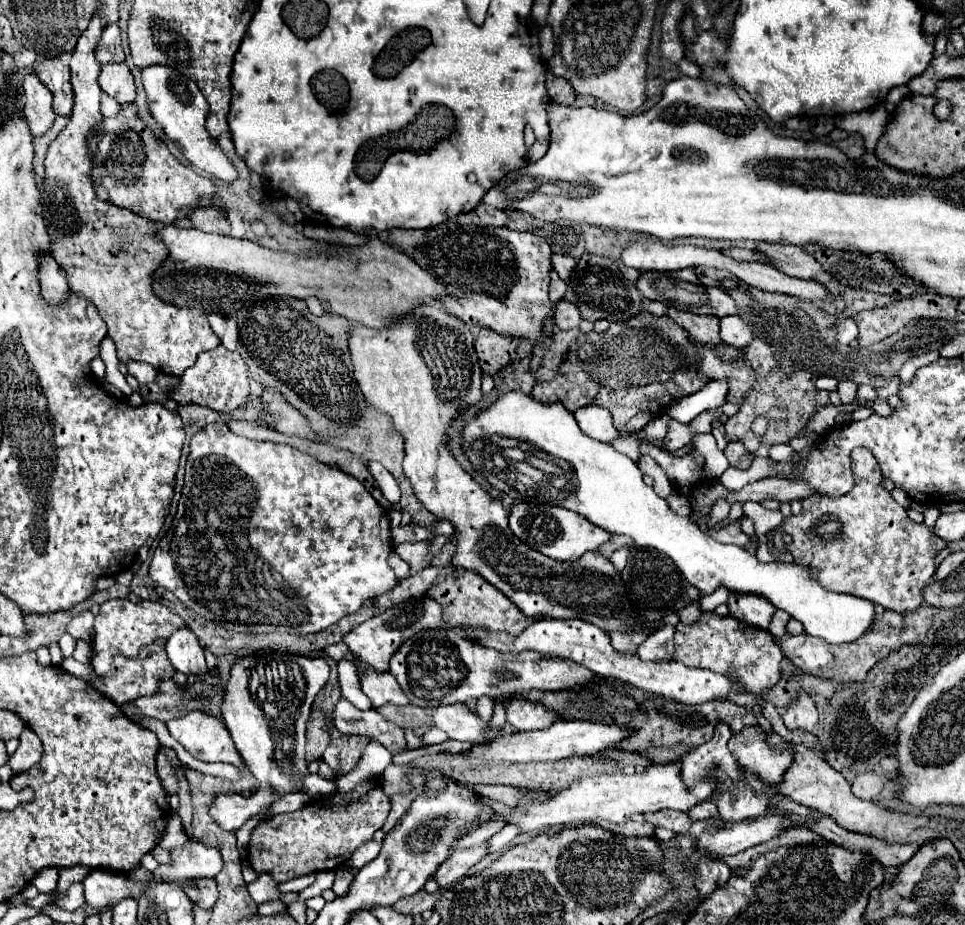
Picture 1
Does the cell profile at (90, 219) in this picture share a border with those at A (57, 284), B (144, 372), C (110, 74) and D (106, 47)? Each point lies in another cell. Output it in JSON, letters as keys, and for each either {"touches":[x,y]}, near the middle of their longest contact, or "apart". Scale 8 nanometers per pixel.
{"A":{"touches":[63,270]},"B":{"touches":[145,362]},"C":{"touches":[98,80]},"D":{"touches":[96,46]}}

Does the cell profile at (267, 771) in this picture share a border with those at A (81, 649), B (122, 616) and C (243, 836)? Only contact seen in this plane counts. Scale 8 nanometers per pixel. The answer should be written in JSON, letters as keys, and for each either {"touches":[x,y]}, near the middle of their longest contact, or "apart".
{"A":"apart","B":"apart","C":{"touches":[249,819]}}

